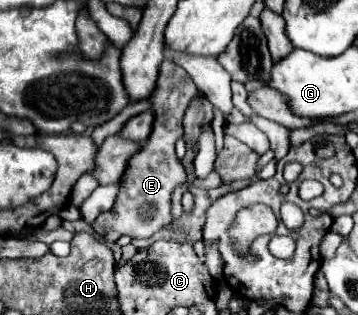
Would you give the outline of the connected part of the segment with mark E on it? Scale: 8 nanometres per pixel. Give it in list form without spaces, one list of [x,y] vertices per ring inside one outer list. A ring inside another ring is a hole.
[[[164,60],[160,66],[158,86],[152,94],[154,132],[150,134],[150,140],[144,144],[144,150],[130,160],[126,168],[126,184],[118,194],[114,206],[106,214],[102,212],[92,222],[92,230],[106,242],[116,242],[120,236],[152,238],[156,232],[172,224],[172,192],[178,184],[186,180],[186,170],[174,154],[174,142],[184,132],[182,116],[196,94],[198,88],[194,88],[190,76],[186,76],[186,72],[182,72],[182,68],[178,68],[172,60]]]

